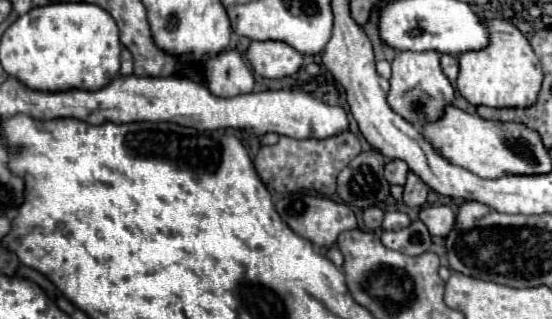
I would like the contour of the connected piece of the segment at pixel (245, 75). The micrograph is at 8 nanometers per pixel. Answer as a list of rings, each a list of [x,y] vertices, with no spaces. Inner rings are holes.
[[[222,51],[208,59],[202,79],[216,97],[234,97],[254,91],[254,73],[240,51]]]

